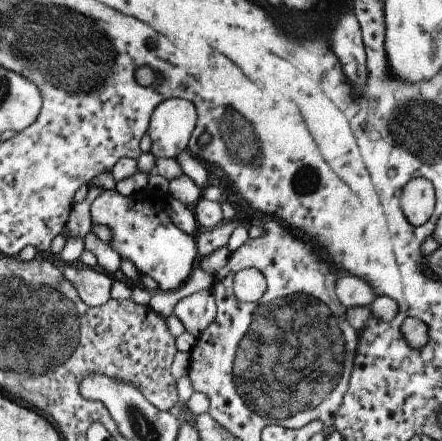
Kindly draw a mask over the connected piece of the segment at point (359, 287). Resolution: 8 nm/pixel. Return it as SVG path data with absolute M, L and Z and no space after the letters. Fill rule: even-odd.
M342 276L340 280L336 280L334 294L344 310L364 308L364 306L370 308L370 302L376 298L372 294L372 288L362 278L356 276Z

